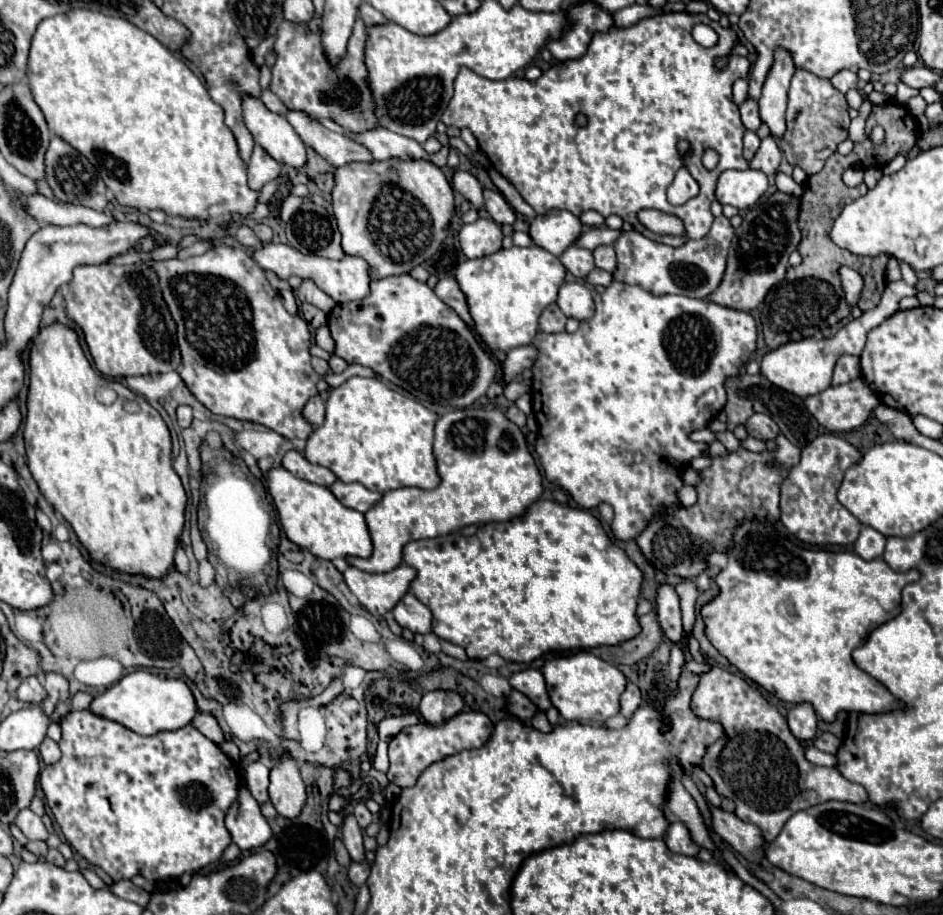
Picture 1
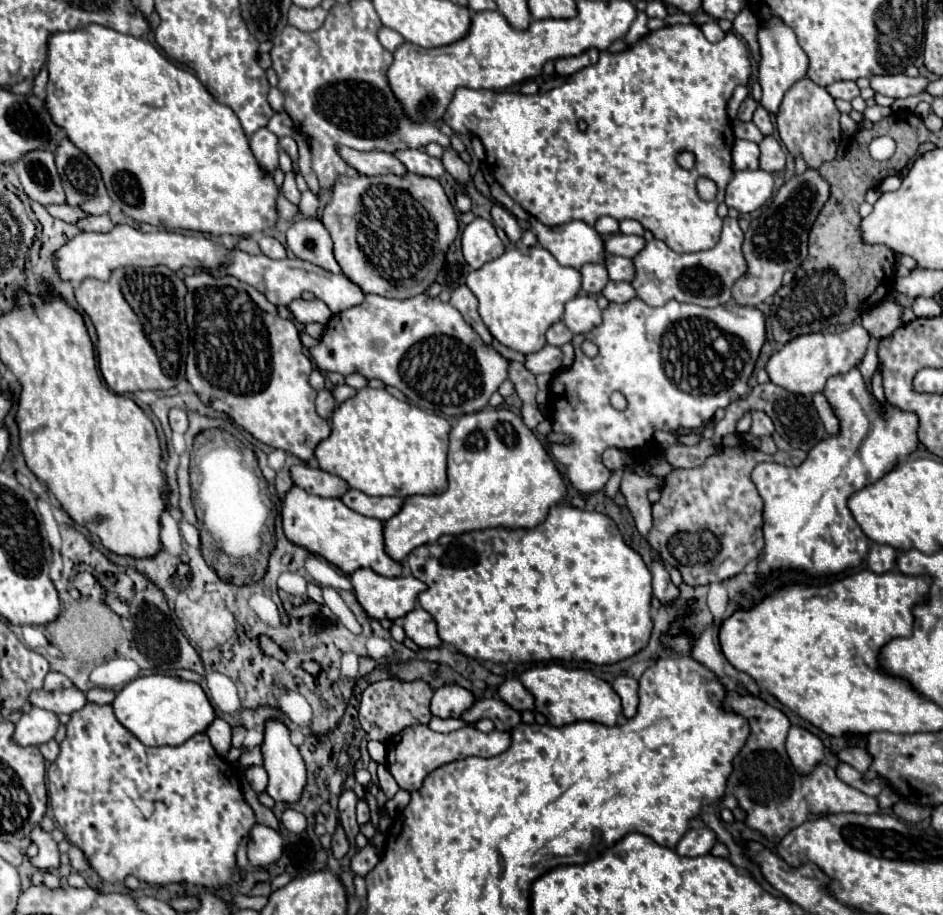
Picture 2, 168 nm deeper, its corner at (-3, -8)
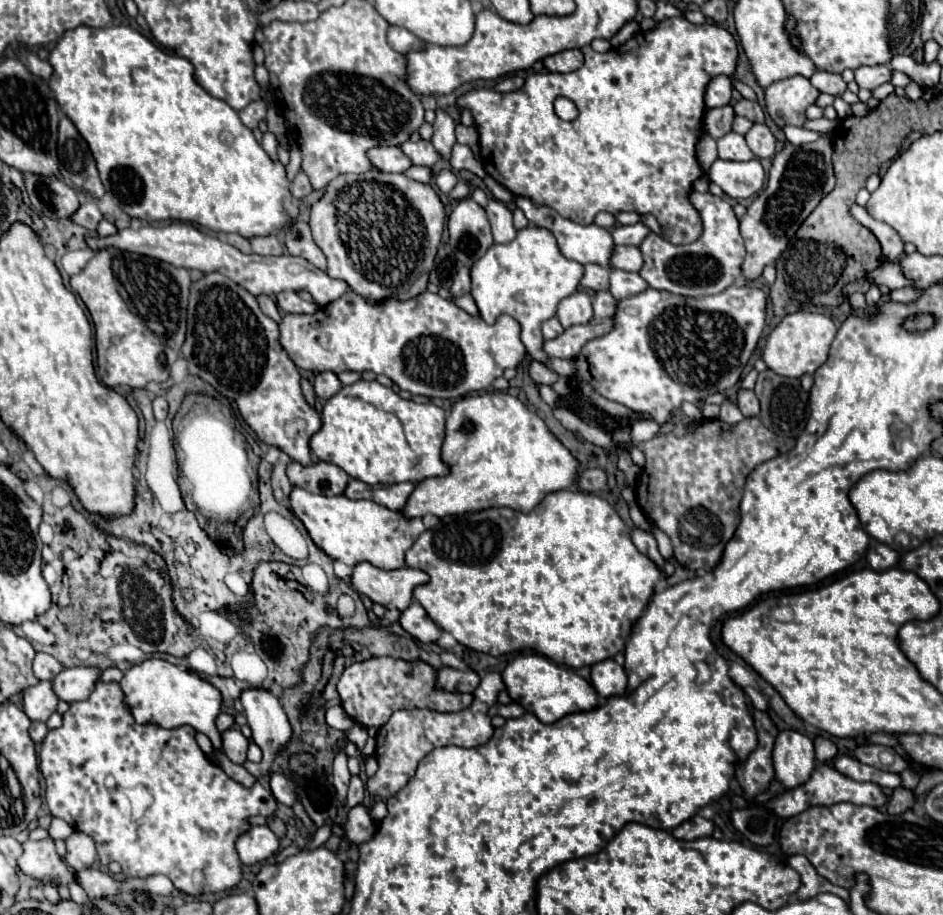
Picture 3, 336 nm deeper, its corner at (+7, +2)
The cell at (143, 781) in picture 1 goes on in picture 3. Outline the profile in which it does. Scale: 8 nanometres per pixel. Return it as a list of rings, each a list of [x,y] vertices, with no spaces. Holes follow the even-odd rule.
[[[98,681],[94,693],[86,701],[70,703],[70,711],[64,713],[62,727],[48,731],[40,745],[38,761],[46,781],[46,803],[52,815],[62,817],[74,831],[90,835],[96,841],[98,859],[104,865],[118,861],[128,877],[146,879],[150,875],[166,875],[180,893],[190,897],[232,889],[242,879],[234,843],[250,829],[250,817],[274,815],[276,799],[272,791],[262,787],[258,781],[252,787],[244,787],[230,779],[218,765],[206,759],[194,735],[196,731],[190,725],[164,729],[160,725],[136,723],[120,685]],[[108,777],[114,777],[120,787],[144,785],[154,797],[154,803],[146,809],[146,815],[132,821],[128,801],[122,801],[124,795],[106,785]]]

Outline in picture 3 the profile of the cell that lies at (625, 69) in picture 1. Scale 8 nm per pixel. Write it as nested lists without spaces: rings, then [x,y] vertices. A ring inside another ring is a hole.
[[[672,17],[672,19],[664,19],[662,23],[658,23],[658,27],[652,29],[652,31],[646,31],[646,33],[638,31],[622,47],[612,49],[608,53],[596,53],[590,45],[582,47],[582,53],[584,53],[584,65],[578,71],[572,71],[572,73],[539,72],[528,76],[523,87],[518,89],[518,91],[498,93],[498,91],[492,91],[492,89],[472,89],[464,97],[458,99],[458,107],[460,109],[466,107],[474,115],[474,123],[476,123],[476,129],[480,133],[482,163],[484,163],[488,175],[494,177],[506,189],[510,189],[510,193],[522,195],[522,197],[530,197],[532,201],[542,201],[542,205],[550,205],[562,217],[566,217],[566,219],[570,219],[574,223],[580,223],[580,225],[590,225],[594,221],[596,213],[600,213],[600,211],[606,211],[606,213],[612,213],[612,215],[616,215],[620,211],[636,211],[640,215],[652,213],[660,221],[660,225],[664,229],[664,237],[668,241],[674,241],[676,245],[684,245],[684,243],[696,241],[698,233],[702,233],[702,221],[698,217],[698,211],[690,205],[688,193],[692,191],[692,183],[702,175],[702,169],[700,169],[698,159],[696,159],[696,143],[698,143],[698,137],[704,133],[702,131],[704,107],[706,107],[704,105],[704,91],[706,91],[706,85],[708,85],[708,81],[712,77],[722,75],[722,73],[726,73],[726,75],[734,73],[736,59],[738,59],[738,49],[736,49],[734,37],[724,27],[714,25],[714,23],[694,25],[694,23],[686,21],[686,19]],[[560,95],[568,97],[568,99],[572,99],[576,103],[578,117],[574,121],[562,121],[554,113],[552,101],[556,97],[560,97]]]

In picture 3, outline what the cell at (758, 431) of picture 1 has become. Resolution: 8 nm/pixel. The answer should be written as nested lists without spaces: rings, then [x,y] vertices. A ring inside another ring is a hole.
[[[738,389],[738,409],[742,411],[744,417],[756,417],[760,413],[756,393],[748,389]]]

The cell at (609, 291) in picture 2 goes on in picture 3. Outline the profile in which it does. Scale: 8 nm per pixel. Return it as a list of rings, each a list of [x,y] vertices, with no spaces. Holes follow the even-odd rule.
[[[620,269],[610,271],[610,293],[618,301],[626,299],[626,297],[632,297],[632,295],[638,295],[646,289],[648,289],[648,283],[638,273],[620,271]]]

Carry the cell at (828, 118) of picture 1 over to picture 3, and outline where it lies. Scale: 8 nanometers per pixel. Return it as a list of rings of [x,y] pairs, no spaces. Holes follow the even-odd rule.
[[[790,77],[766,87],[766,111],[778,127],[796,125],[806,121],[806,107],[818,99],[820,91],[810,85],[806,77]]]

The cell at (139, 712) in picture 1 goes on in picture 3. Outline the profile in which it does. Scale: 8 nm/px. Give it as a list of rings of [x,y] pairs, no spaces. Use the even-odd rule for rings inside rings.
[[[146,659],[126,671],[124,679],[120,681],[120,687],[138,723],[156,723],[164,729],[190,725],[196,731],[208,735],[214,747],[222,749],[220,731],[216,729],[216,717],[222,707],[222,695],[212,683],[202,679],[198,673],[182,671],[180,667],[164,659]]]

